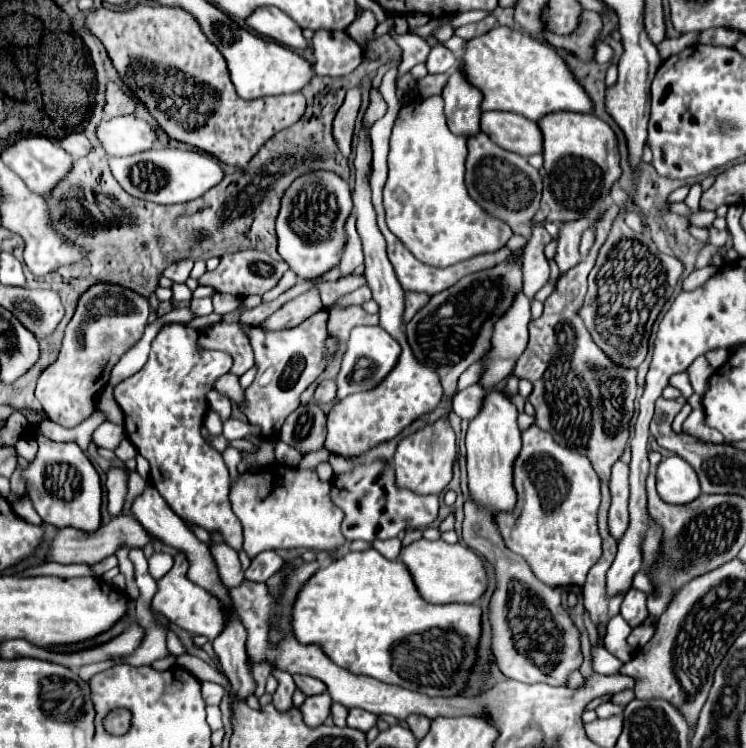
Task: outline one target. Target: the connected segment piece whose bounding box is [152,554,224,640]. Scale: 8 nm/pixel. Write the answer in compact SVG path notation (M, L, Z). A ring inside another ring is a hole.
M176 554L172 570L158 580L158 590L156 590L156 596L152 598L152 608L160 612L168 622L176 624L178 628L190 634L202 634L208 640L214 640L222 630L224 610L220 606L220 600L216 602L216 596L208 594L206 590L202 590L200 586L196 586L186 578L186 570L188 570L188 560L184 558L184 554Z

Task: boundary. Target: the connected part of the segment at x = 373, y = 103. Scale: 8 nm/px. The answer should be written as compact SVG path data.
M372 88L372 92L370 92L370 106L366 110L366 126L372 126L384 114L386 114L386 102L384 102L382 94L376 88Z

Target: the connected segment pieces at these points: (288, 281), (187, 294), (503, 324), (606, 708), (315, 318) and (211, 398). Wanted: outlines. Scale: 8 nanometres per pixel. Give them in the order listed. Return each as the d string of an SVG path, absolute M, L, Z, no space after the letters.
M288 270L288 272L280 278L280 282L278 282L270 292L266 292L266 294L264 294L264 300L274 300L274 298L278 298L284 290L292 288L292 286L296 284L296 280L298 280L298 276L296 276L292 270Z
M174 284L172 292L174 292L174 300L178 300L178 302L186 302L188 304L192 300L192 290L186 284Z
M518 290L516 298L512 300L512 306L496 320L494 324L494 334L490 340L490 350L482 356L482 374L478 384L484 388L496 388L498 382L502 382L504 378L508 378L520 358L520 354L524 352L526 344L528 344L528 322L530 322L530 300Z
M605 702L600 704L598 707L595 708L595 712L597 713L599 718L606 719L610 716L621 714L623 709L615 705L611 702Z
M320 310L320 312L316 312L316 314L312 314L308 320L304 320L300 326L296 326L296 328L290 328L290 330L278 330L278 332L266 332L266 330L260 330L260 328L254 328L254 326L248 326L248 324L242 324L242 326L246 326L246 330L248 330L248 336L250 336L250 342L252 342L252 348L254 348L254 356L256 356L256 364L258 364L258 374L256 374L256 378L254 378L254 382L244 390L244 400L238 404L238 408L240 408L240 412L248 418L248 422L252 422L252 424L258 424L260 428L262 428L262 434L270 434L270 438L274 438L278 432L280 432L280 426L284 424L284 420L288 418L288 414L292 414L292 410L296 410L296 406L300 406L300 394L324 372L324 368L326 368L326 346L324 346L324 340L326 340L326 320L328 320L328 310Z
M210 390L206 394L206 398L208 398L208 404L220 414L222 422L226 422L226 418L230 418L230 402L228 402L228 398L222 396L222 394L218 394L216 390Z

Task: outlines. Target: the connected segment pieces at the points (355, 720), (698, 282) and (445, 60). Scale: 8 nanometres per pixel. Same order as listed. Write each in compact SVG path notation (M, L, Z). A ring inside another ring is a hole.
M350 710L348 714L348 726L362 732L368 732L372 726L376 726L376 720L378 720L376 714L368 714L364 710Z
M706 266L706 268L698 268L698 270L694 270L690 276L684 278L684 282L682 282L682 290L688 292L688 290L694 290L694 288L702 286L702 284L704 284L714 272L716 272L716 270L714 270L712 266Z
M442 44L434 46L426 58L426 68L428 74L442 74L442 72L450 72L454 66L458 64L458 60L454 58L454 54L444 48Z

